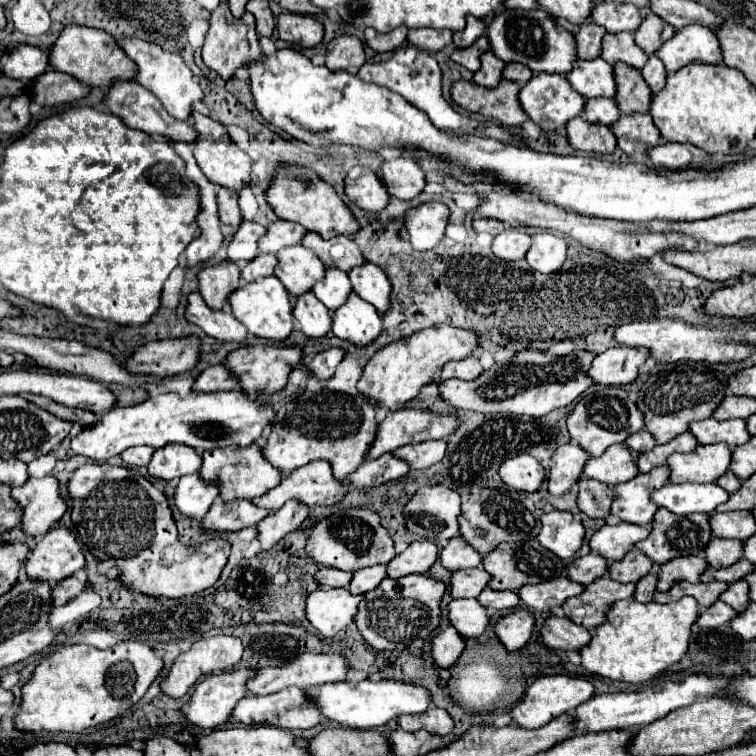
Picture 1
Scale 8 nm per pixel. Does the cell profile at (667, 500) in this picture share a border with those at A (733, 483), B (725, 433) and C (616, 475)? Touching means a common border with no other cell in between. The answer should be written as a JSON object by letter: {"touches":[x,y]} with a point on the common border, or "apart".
{"A":{"touches":[723,487]},"B":"apart","C":"apart"}

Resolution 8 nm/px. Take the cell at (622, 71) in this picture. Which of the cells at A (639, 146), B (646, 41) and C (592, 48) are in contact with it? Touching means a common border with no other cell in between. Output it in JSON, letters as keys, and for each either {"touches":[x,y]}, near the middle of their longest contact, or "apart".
{"A":{"touches":[633,113]},"B":"apart","C":"apart"}

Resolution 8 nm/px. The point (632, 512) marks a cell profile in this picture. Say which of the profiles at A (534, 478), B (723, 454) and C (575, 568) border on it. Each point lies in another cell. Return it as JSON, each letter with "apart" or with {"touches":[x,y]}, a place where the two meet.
{"A":"apart","B":{"touches":[670,471]},"C":"apart"}

